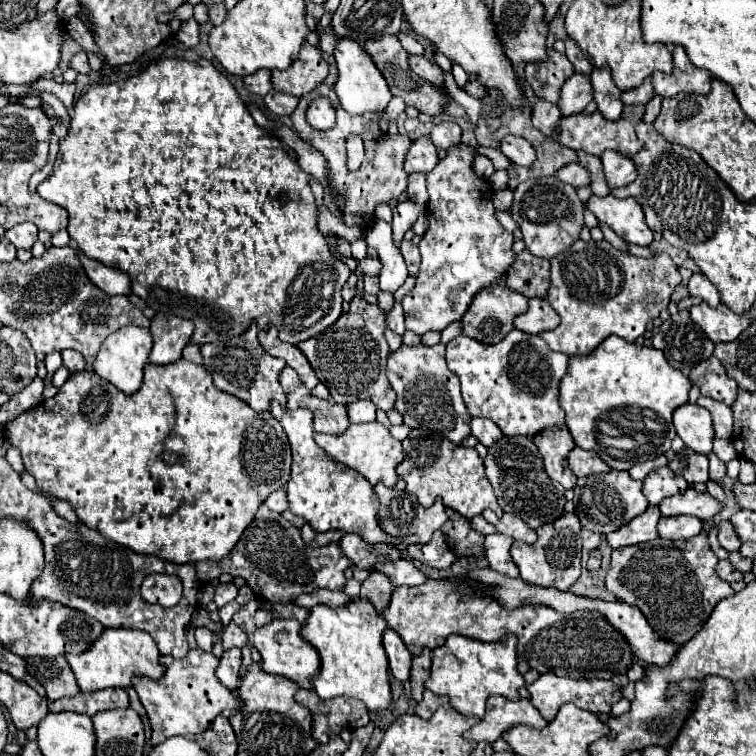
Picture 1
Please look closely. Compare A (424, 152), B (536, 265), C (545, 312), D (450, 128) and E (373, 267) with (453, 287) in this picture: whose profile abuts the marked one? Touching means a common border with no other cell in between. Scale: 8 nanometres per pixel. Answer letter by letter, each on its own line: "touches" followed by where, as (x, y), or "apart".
A: touches (434, 167)
B: touches (509, 266)
C: apart
D: touches (452, 145)
E: apart

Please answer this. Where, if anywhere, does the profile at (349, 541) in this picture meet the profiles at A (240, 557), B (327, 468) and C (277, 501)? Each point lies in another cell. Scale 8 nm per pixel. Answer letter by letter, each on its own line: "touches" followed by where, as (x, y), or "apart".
A: touches (345, 554)
B: touches (367, 541)
C: apart

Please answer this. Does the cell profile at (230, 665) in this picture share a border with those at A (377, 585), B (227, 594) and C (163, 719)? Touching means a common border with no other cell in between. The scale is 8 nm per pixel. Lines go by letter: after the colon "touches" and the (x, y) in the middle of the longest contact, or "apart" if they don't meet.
A: apart
B: apart
C: touches (219, 680)

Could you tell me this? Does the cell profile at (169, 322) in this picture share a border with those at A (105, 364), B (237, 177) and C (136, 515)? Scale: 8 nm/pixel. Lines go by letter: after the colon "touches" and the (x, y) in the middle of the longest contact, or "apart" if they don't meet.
A: touches (151, 344)
B: touches (182, 318)
C: touches (164, 364)

